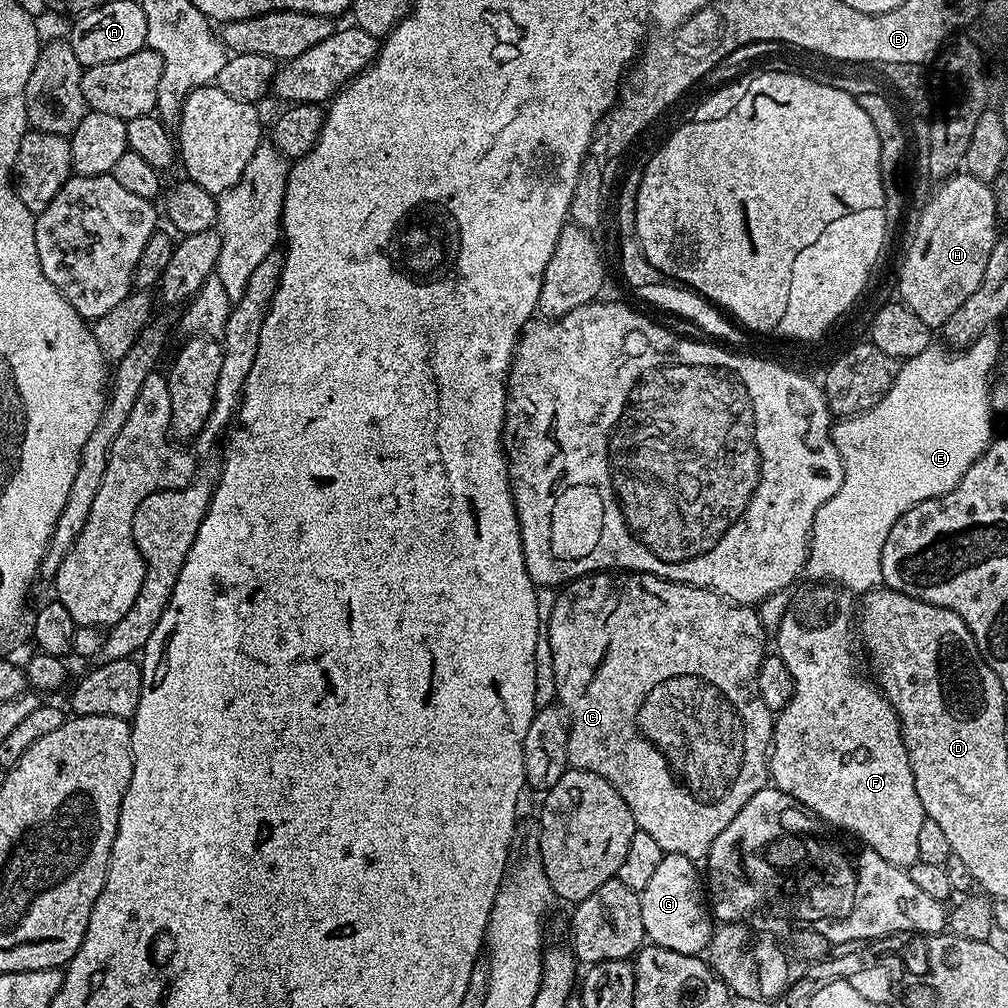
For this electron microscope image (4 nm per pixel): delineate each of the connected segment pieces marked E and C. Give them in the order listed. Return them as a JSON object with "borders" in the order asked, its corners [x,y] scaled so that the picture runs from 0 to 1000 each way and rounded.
{"borders":[[[[977,331],[959,342],[958,347],[937,345],[926,343],[896,358],[883,387],[867,404],[826,420],[825,438],[837,459],[837,477],[827,494],[818,498],[808,514],[800,561],[801,570],[806,570],[807,576],[824,577],[845,589],[874,582],[877,579],[875,542],[879,542],[887,518],[899,506],[911,502],[911,498],[946,486],[958,466],[985,439],[984,383],[994,353],[991,339],[984,331]]],[[[600,565],[581,571],[574,571],[572,575],[564,575],[563,579],[559,580],[555,584],[550,597],[549,608],[546,609],[543,621],[545,623],[546,645],[549,647],[550,673],[553,675],[552,693],[555,701],[562,707],[563,716],[564,759],[568,762],[581,764],[585,768],[593,768],[593,772],[601,772],[601,776],[605,776],[605,780],[609,780],[609,784],[613,784],[613,788],[617,788],[621,800],[625,800],[625,808],[629,812],[632,822],[645,827],[645,831],[651,832],[653,839],[657,839],[657,843],[660,846],[668,845],[669,847],[680,848],[681,851],[689,855],[697,854],[701,850],[704,839],[708,839],[708,831],[712,831],[712,827],[716,827],[716,823],[720,823],[720,819],[724,819],[724,815],[728,815],[728,808],[732,808],[732,804],[736,804],[736,800],[740,800],[740,796],[744,796],[744,792],[748,792],[748,788],[752,788],[752,784],[760,781],[764,774],[762,752],[766,740],[768,708],[760,700],[760,696],[756,696],[756,688],[752,688],[752,665],[756,661],[760,650],[760,644],[758,644],[760,624],[757,617],[754,616],[753,606],[746,601],[728,599],[724,595],[719,595],[717,591],[713,591],[711,587],[706,586],[704,583],[693,583],[688,579],[674,579],[672,575],[658,575],[656,571],[650,571],[644,567]]]]}

